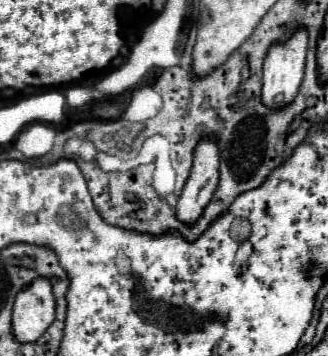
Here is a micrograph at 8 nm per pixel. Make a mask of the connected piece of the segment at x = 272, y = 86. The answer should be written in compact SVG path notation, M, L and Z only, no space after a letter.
M298 27L284 43L274 43L264 59L262 103L268 107L288 105L302 83L308 33Z

